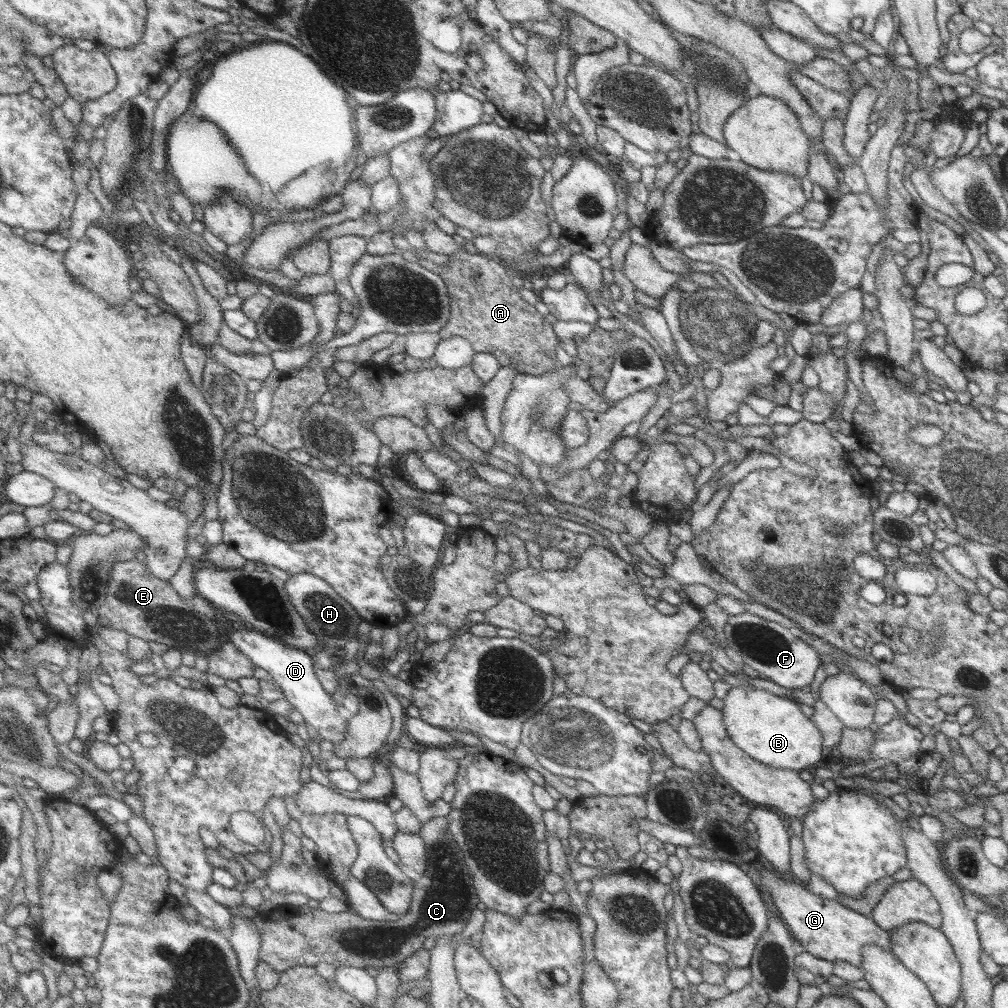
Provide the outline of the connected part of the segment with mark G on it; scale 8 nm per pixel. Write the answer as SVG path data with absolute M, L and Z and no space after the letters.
M762 870L762 886L766 895L772 899L780 918L786 923L791 935L802 944L802 948L812 956L831 963L848 962L861 968L862 951L865 946L875 944L884 950L891 950L891 936L880 928L872 917L867 917L844 904L833 900L825 900L816 893L810 892L806 885L781 877L772 870Z

